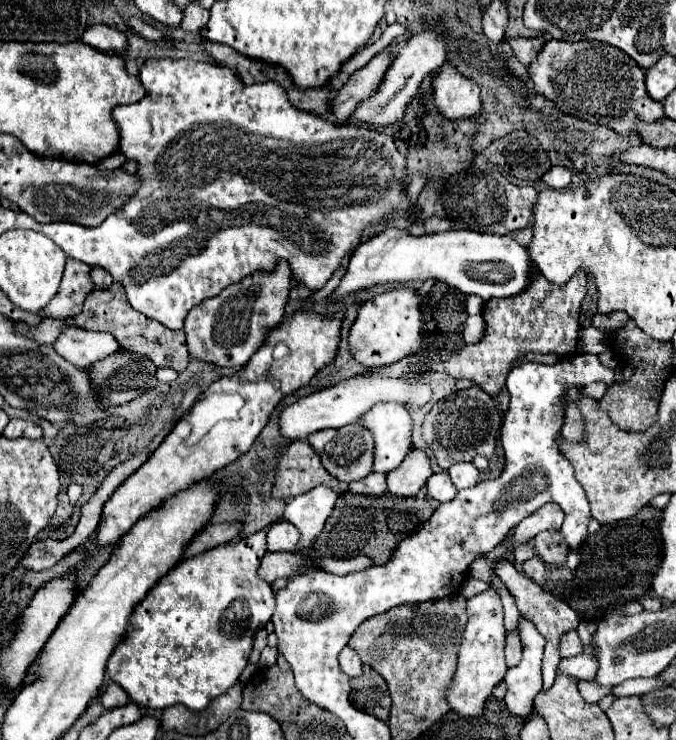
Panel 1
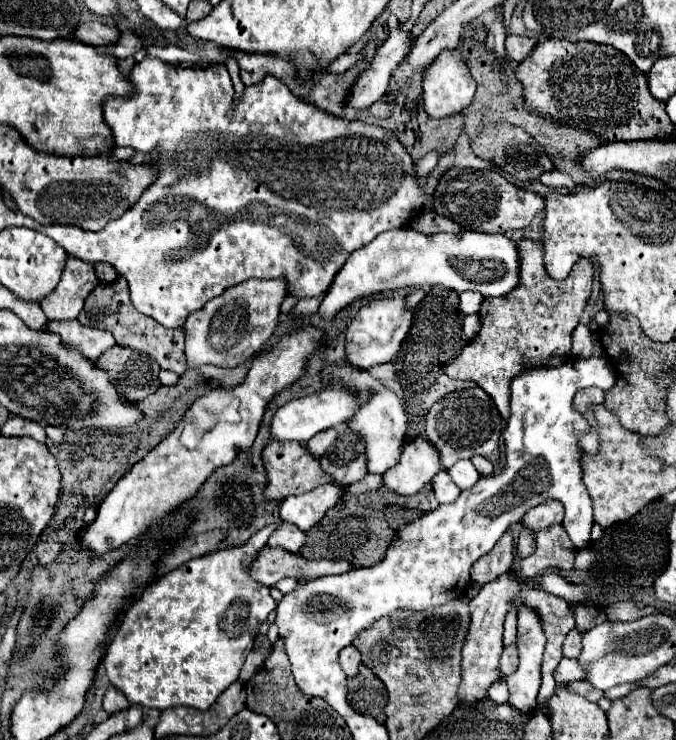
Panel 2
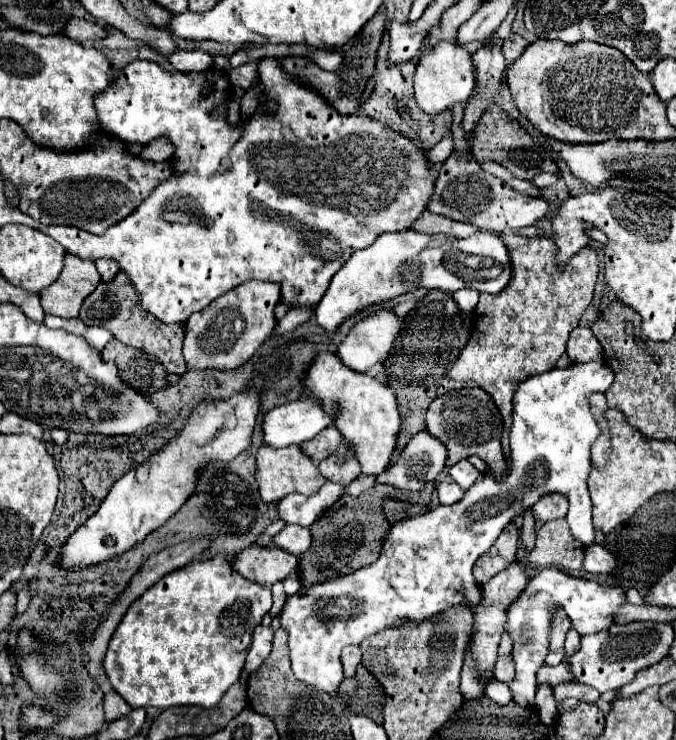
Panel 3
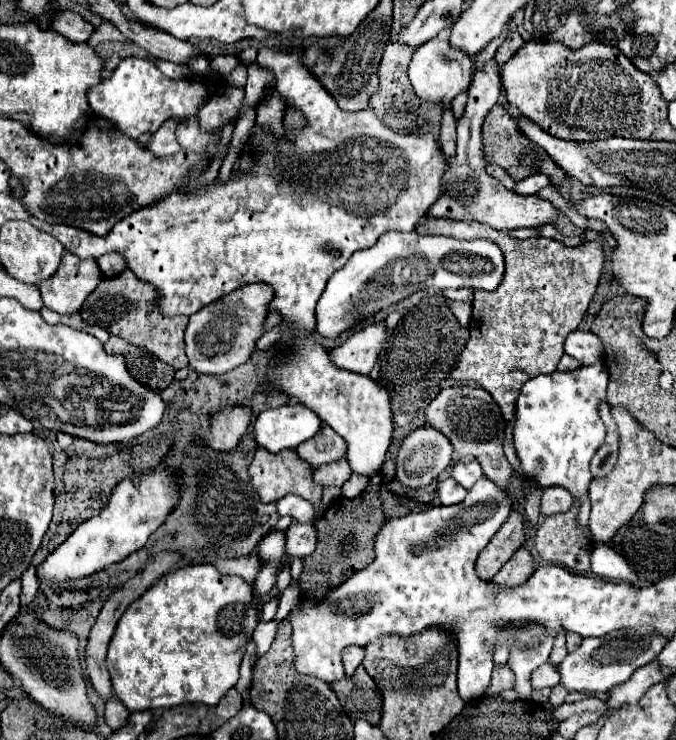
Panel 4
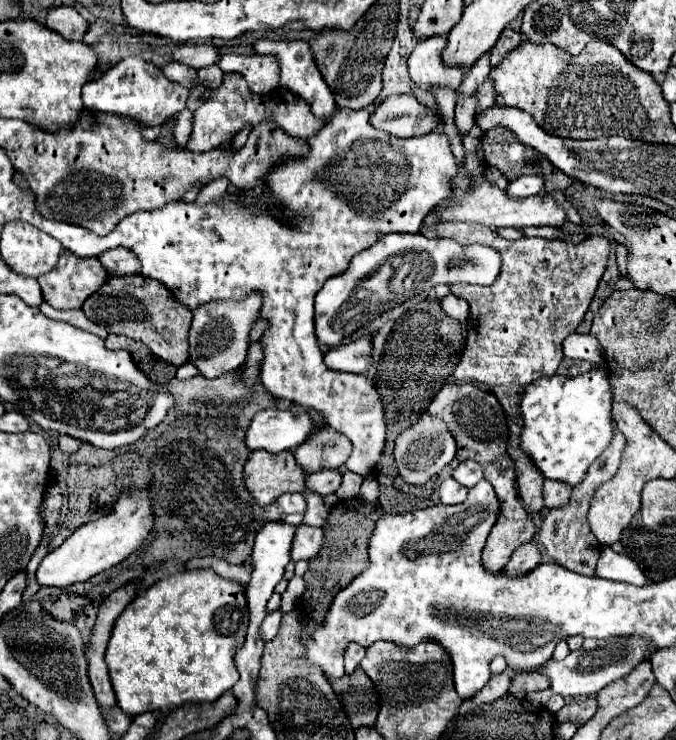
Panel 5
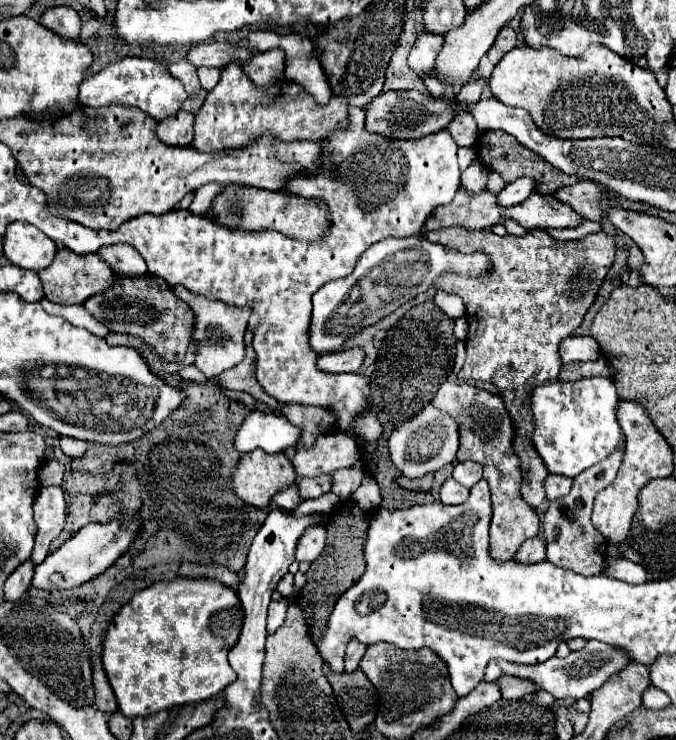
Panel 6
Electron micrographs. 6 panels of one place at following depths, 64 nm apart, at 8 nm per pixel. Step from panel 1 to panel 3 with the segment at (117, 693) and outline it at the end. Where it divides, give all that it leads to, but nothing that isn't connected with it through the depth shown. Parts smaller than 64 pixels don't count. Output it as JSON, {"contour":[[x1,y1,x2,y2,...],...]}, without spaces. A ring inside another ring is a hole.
{"contour":[[108,692,104,696,104,712,106,712,106,722,114,722,118,718,128,716,132,708,128,704,124,704,124,698,116,692]]}

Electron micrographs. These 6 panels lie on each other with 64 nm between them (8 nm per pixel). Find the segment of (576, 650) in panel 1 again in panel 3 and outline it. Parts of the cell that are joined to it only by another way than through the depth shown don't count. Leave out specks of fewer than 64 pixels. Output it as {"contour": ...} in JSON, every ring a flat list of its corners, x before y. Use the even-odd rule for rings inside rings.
{"contour":[[570,630,566,634,566,656,572,656,580,648,580,634,576,630]]}

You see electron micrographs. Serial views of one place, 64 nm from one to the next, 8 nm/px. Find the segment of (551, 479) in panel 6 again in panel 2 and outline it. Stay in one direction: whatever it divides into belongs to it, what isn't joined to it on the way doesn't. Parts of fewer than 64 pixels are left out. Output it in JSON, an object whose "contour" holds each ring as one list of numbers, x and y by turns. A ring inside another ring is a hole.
{"contour":[[546,500,544,504,530,508,530,512,524,514,522,524,532,528,534,532,538,532,550,524,562,522,562,518,564,518,564,504,560,500]]}

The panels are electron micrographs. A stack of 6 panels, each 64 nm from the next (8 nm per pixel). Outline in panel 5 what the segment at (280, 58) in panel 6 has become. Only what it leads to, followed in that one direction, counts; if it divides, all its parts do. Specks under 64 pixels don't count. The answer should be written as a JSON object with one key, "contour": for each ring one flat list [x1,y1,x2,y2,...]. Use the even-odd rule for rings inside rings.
{"contour":[[224,54,218,60,218,66,224,72,240,72,256,94,266,94,280,84,280,68,276,68,276,60,272,60,272,56]]}

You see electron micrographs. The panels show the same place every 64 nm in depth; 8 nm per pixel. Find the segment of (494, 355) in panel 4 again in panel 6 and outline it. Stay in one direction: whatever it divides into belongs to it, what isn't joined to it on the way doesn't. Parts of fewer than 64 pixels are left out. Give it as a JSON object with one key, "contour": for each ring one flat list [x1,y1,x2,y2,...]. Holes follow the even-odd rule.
{"contour":[[442,228,428,232,426,238,458,252,484,252,492,260,492,272,488,276,456,276,452,272,440,276,434,286,460,296,466,304,470,330,466,336,466,362,458,378,488,380,502,390,502,398,516,426,514,450,524,470,522,494,528,504,540,506,546,500,544,478,548,470,532,444,534,424,530,396,536,386,558,380,562,368,558,344,574,334,588,308,594,304,614,264,616,242,606,232,560,242,542,228,534,228,526,236,496,236,490,230]]}

